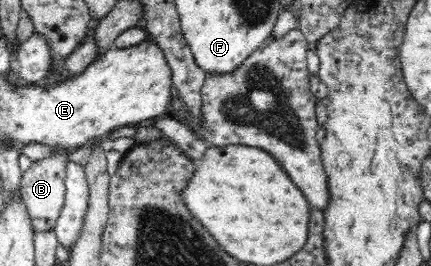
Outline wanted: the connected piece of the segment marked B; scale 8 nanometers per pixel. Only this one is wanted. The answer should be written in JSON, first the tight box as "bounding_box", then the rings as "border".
{"bounding_box":[19,147,69,235],"border":[[[56,147],[56,155],[33,162],[21,177],[19,197],[26,208],[34,235],[53,231],[58,223],[60,211],[65,203],[65,163],[69,160],[68,157],[64,149]]]}

